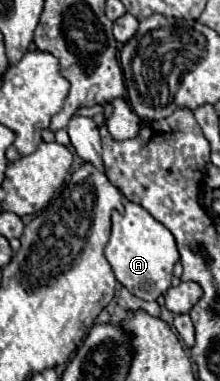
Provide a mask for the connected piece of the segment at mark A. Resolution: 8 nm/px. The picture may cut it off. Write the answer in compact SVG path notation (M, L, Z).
M125 199L123 207L123 213L113 211L111 215L111 237L105 249L105 257L123 287L127 287L133 295L145 301L155 301L171 287L173 265L179 261L175 239L171 231L155 221L139 203Z

